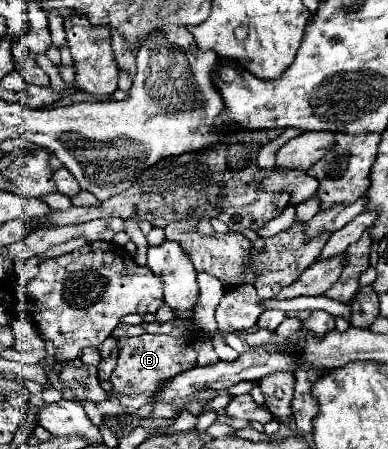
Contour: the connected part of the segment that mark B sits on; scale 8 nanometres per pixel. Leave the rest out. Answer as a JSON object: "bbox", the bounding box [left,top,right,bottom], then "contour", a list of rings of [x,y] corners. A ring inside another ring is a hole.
{"bbox":[97,335,197,417],"contour":[[[139,335],[119,339],[119,361],[111,375],[111,397],[97,403],[105,417],[121,415],[123,407],[141,407],[157,397],[157,389],[163,381],[193,369],[196,366],[197,353],[194,338],[169,337],[169,335]]]}

